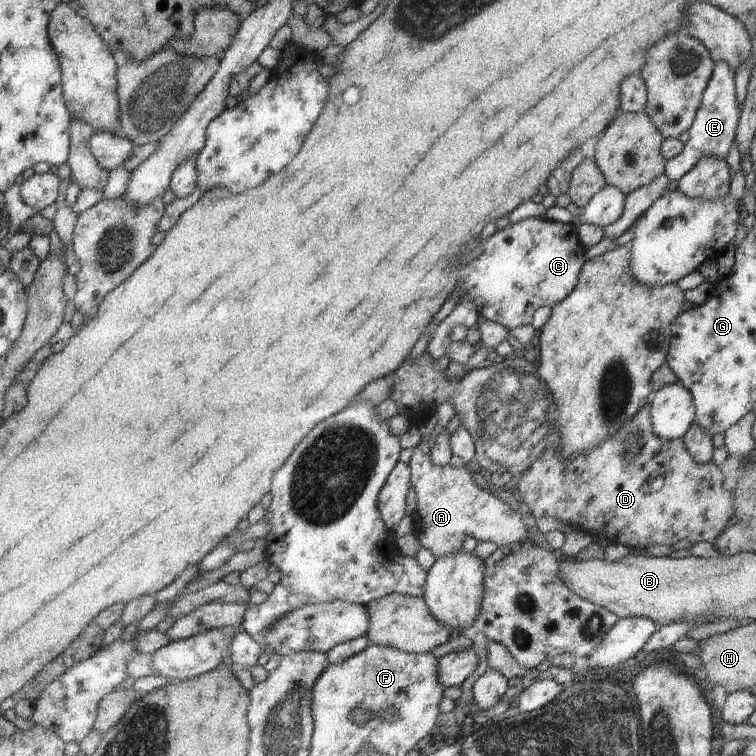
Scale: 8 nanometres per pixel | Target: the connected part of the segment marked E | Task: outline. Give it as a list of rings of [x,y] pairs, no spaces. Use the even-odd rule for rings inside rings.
[[[723,60],[713,62],[711,77],[707,82],[707,86],[705,86],[700,106],[695,112],[693,123],[689,128],[689,140],[687,140],[678,156],[667,160],[666,173],[664,175],[669,180],[679,180],[686,172],[692,169],[692,166],[699,158],[707,158],[707,156],[713,158],[715,156],[715,158],[725,160],[736,135],[739,116],[740,111],[735,100],[733,70]]]

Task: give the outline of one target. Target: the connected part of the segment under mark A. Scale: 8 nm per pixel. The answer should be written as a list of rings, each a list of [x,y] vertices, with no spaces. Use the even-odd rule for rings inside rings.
[[[419,445],[412,450],[413,454],[409,465],[412,472],[412,486],[416,493],[415,513],[420,520],[420,530],[418,534],[420,543],[426,549],[429,549],[435,555],[435,558],[446,557],[452,554],[458,554],[463,550],[463,540],[467,536],[474,537],[478,542],[494,542],[498,547],[509,545],[520,541],[525,533],[525,527],[530,525],[529,519],[524,518],[525,511],[519,510],[511,512],[509,504],[497,498],[494,490],[479,488],[473,480],[473,469],[467,465],[463,467],[453,467],[445,465],[444,467],[432,462],[430,453],[423,452]]]

